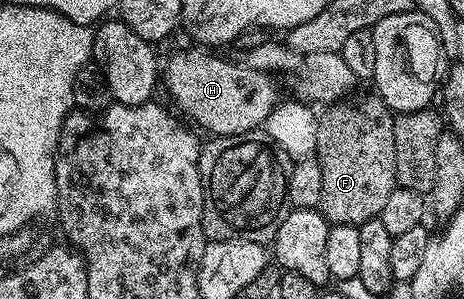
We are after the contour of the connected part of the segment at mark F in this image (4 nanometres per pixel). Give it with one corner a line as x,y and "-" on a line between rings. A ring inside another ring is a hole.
370,92
366,98
357,98
354,102
350,100
338,100
328,107
329,110
324,115
323,113
317,120
317,149
315,157
317,163
323,168
323,196
321,197
321,205
319,207
322,214
325,215
326,220
335,226
339,224
351,224
352,226
361,227
363,223
372,218
380,218
383,208
387,205
387,200
391,196
391,192
396,190
397,173
395,172
395,128
393,127
393,119
395,117
394,111
390,110
385,105
384,100
376,93

